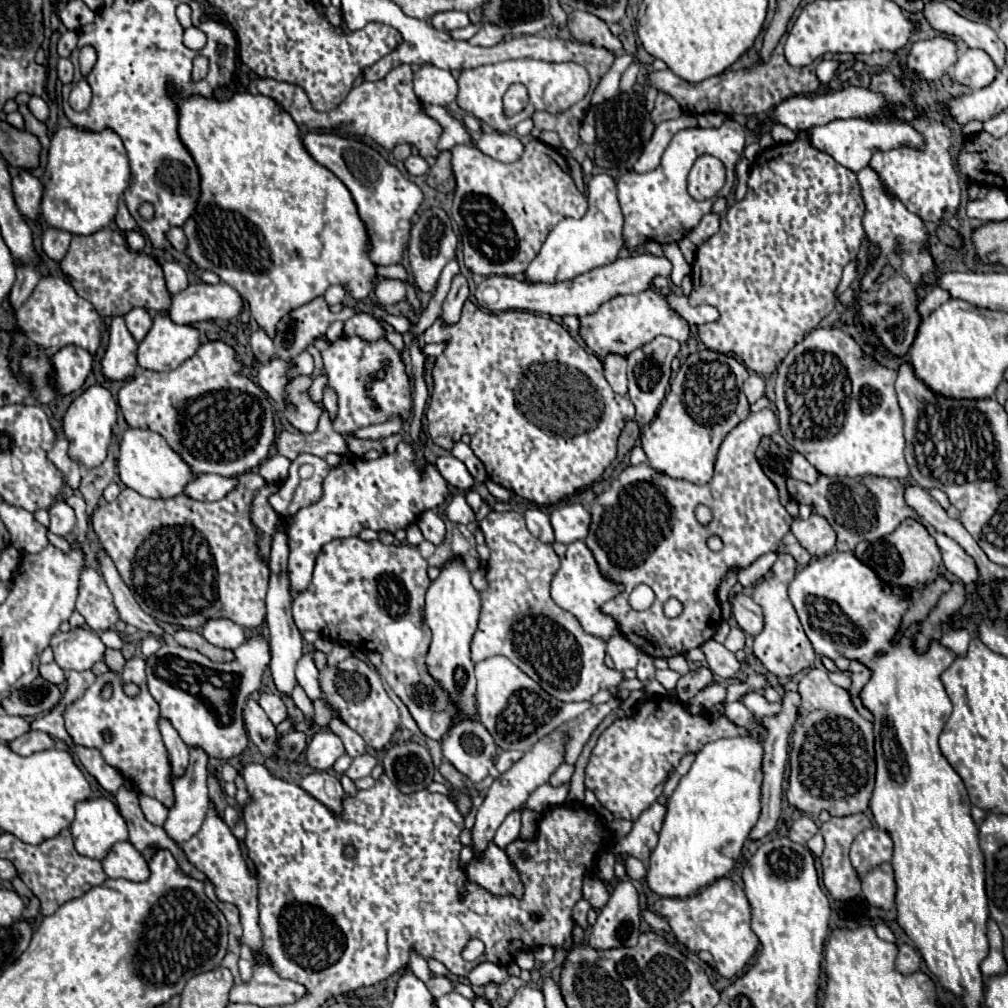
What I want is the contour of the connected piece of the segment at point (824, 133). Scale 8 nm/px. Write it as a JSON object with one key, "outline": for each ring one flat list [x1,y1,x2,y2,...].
{"outline":[[838,119,820,127,812,127,810,139,816,149,832,155,840,165,848,167,850,171,864,169,876,151,888,151,894,147,916,147,920,151,924,149,924,137,912,125,894,121,868,123,864,119]]}

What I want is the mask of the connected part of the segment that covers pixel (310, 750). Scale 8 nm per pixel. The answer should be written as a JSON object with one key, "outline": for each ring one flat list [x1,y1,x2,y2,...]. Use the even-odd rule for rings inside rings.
{"outline":[[332,731,316,733,306,747,306,763,318,771,328,771,344,753,344,743]]}

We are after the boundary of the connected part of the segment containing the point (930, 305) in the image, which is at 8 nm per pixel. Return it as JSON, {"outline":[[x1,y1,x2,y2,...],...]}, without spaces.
{"outline":[[932,287,928,293,926,293,926,297,920,301,920,307,918,307,918,311,920,311,920,315,928,315,930,311,934,311,936,307,940,307,942,303,946,303,950,299,950,295,946,293,946,291,942,291,940,287]]}

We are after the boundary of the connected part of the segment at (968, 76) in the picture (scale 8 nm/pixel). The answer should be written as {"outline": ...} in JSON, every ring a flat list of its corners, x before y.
{"outline":[[968,49,954,65,954,79,970,89,982,89,988,87,998,69,990,55,982,49]]}

